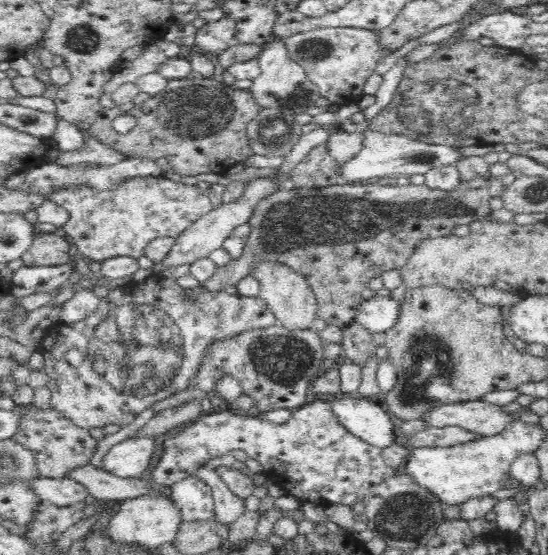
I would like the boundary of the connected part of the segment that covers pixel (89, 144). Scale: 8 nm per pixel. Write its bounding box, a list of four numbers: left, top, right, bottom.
[53,131,126,166]

